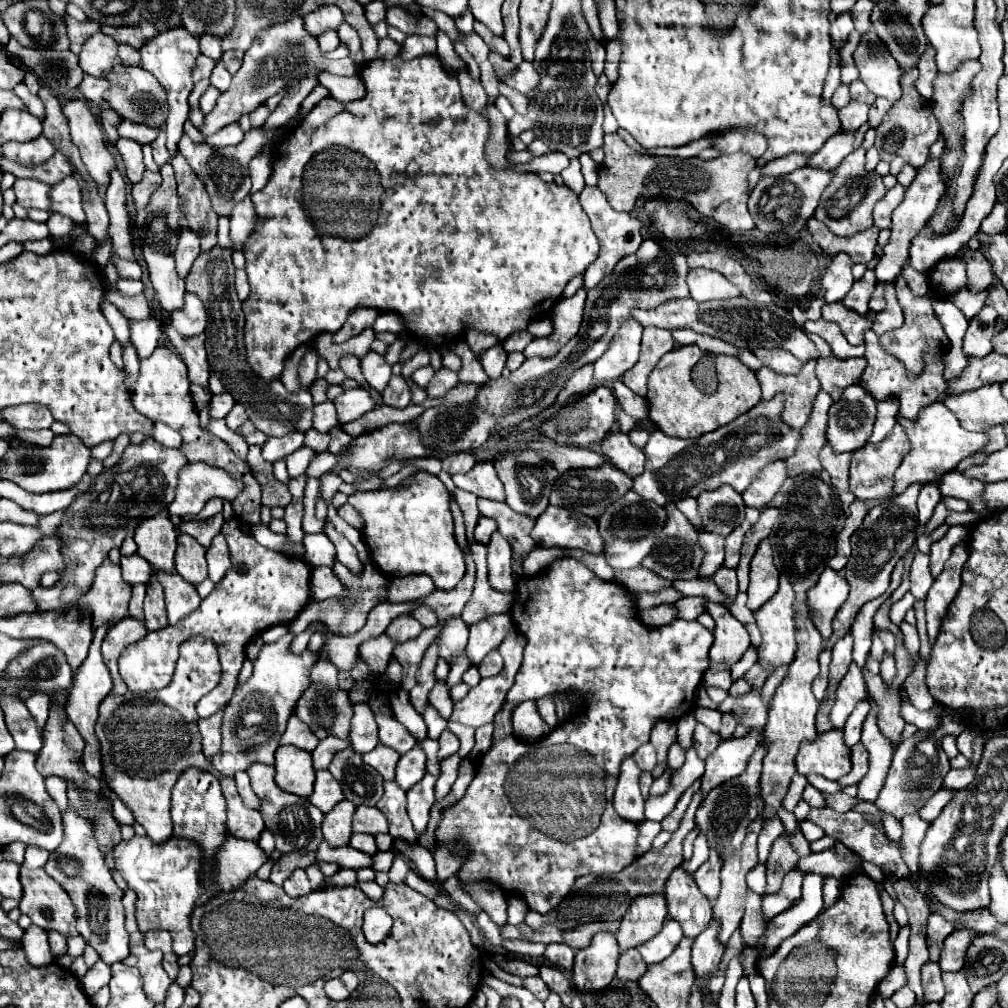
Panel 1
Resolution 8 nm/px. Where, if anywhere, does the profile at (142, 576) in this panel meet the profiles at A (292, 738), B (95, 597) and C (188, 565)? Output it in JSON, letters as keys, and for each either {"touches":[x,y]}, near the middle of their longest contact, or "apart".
{"A":"apart","B":{"touches":[122,576]},"C":"apart"}

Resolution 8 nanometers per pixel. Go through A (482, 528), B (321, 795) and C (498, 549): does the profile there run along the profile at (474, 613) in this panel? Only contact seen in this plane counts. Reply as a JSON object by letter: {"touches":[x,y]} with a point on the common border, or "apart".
{"A":{"touches":[479,542]},"B":"apart","C":{"touches":[487,575]}}

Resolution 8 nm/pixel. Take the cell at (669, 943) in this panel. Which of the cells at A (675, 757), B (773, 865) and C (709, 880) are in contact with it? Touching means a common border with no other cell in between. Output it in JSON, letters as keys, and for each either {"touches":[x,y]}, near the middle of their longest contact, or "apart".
{"A":"apart","B":"apart","C":"apart"}

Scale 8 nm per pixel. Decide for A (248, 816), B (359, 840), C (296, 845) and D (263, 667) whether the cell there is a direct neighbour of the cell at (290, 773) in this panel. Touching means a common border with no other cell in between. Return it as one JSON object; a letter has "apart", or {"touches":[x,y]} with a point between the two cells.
{"A":"apart","B":"apart","C":{"touches":[286,790]},"D":{"touches":[274,755]}}

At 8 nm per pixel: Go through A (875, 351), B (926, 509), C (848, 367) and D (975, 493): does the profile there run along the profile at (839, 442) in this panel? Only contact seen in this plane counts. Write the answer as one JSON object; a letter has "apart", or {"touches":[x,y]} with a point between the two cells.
{"A":{"touches":[868,392]},"B":"apart","C":{"touches":[844,388]},"D":"apart"}

